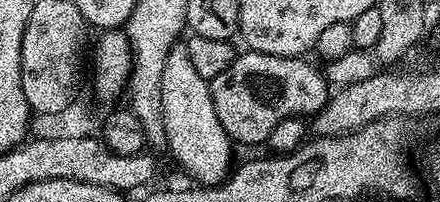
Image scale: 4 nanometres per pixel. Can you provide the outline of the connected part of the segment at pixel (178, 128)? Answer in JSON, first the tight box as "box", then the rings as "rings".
{"box":[160,44,235,186],"rings":[[[176,44],[168,52],[168,60],[164,64],[164,76],[160,79],[160,100],[164,103],[164,132],[166,133],[165,149],[194,177],[195,183],[204,186],[219,186],[226,181],[232,173],[230,161],[234,158],[235,143],[230,141],[228,132],[224,132],[224,124],[220,124],[220,116],[216,116],[216,104],[212,104],[210,83],[196,67],[188,56],[185,44]]]}

